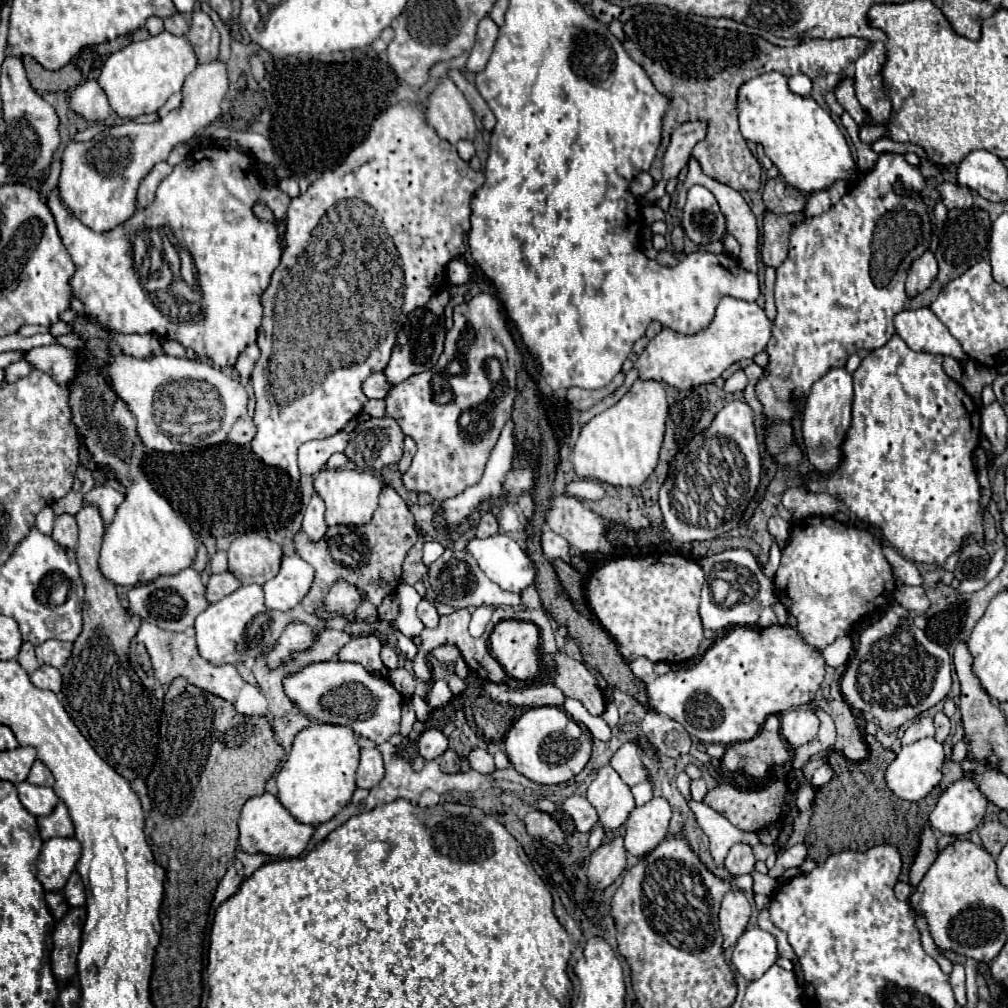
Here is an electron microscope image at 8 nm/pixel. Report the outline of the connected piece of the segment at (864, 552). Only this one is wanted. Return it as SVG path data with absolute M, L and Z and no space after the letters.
M811 515L795 521L791 527L789 545L783 549L781 565L775 573L775 591L785 609L797 619L797 629L803 633L805 641L821 651L837 637L847 635L853 623L863 615L887 607L893 599L895 579L891 565L869 531L839 523L829 515Z

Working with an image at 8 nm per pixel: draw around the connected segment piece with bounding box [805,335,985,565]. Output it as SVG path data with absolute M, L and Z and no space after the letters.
M893 335L883 347L871 351L859 365L859 369L853 373L853 385L855 385L855 399L853 399L853 421L847 431L847 439L843 443L843 465L841 471L833 477L819 477L813 483L805 483L805 489L811 493L829 493L839 495L843 503L849 507L853 515L857 515L861 521L871 523L881 529L883 537L909 561L915 563L935 563L943 565L949 555L957 553L963 547L965 539L983 541L985 539L985 527L983 527L983 505L981 505L981 487L977 481L977 469L975 469L975 449L979 447L979 423L981 417L971 401L971 397L965 393L965 389L955 383L945 371L943 371L943 355L929 355L929 353L915 353L913 349L903 343L899 335Z

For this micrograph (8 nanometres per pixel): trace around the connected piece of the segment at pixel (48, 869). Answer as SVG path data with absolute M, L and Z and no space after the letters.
M51 837L43 841L37 861L37 879L47 891L61 891L79 859L79 841L75 837Z

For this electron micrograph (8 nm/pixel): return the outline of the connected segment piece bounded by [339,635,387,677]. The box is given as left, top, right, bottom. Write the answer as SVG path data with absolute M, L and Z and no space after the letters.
M373 635L355 637L339 651L339 661L361 663L369 673L385 677L387 675L387 667L381 663L379 651L381 651L381 641L377 637L373 637Z

